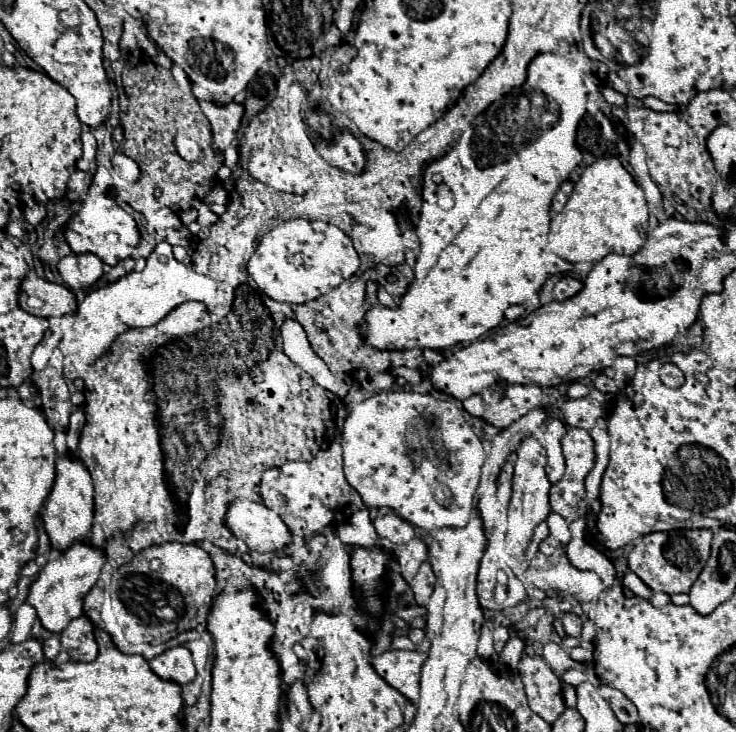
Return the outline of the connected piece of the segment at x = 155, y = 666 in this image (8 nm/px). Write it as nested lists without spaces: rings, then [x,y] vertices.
[[[185,646],[165,650],[159,656],[151,658],[149,668],[159,678],[175,684],[189,684],[195,678],[195,664],[193,664],[191,652]]]

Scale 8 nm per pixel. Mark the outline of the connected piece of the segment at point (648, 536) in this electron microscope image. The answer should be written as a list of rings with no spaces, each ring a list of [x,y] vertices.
[[[707,528],[645,532],[627,556],[627,568],[651,590],[667,596],[687,594],[699,572],[703,572],[711,552],[713,532]]]

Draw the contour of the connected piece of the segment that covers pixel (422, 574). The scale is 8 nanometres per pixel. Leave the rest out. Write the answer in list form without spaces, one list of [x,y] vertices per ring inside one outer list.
[[[423,562],[417,576],[415,576],[415,580],[413,580],[413,584],[411,584],[411,594],[413,594],[417,606],[427,604],[427,600],[431,598],[433,584],[435,584],[435,576],[431,572],[431,566],[427,562]]]

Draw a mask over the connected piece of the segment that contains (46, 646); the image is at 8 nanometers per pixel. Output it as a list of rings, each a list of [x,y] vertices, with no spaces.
[[[47,638],[43,642],[43,656],[47,660],[55,660],[59,656],[59,638]]]

